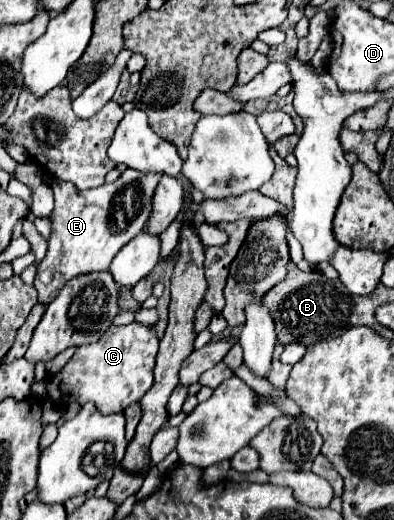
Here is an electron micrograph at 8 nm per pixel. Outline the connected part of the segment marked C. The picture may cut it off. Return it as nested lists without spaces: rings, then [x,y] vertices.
[[[131,322],[127,326],[111,326],[97,342],[79,346],[67,366],[43,380],[47,396],[55,406],[69,402],[93,402],[101,414],[123,412],[127,406],[139,402],[153,386],[155,356],[159,352],[159,338],[153,326]]]

